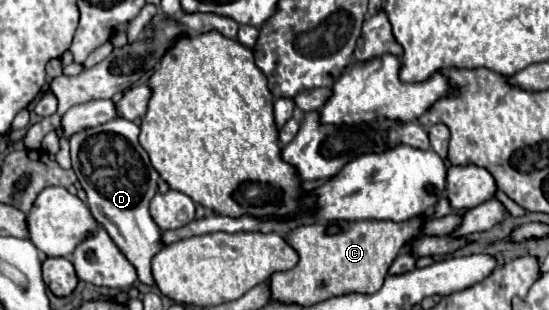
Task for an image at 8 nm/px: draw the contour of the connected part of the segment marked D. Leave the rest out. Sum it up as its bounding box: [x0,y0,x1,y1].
[70,119,162,285]

